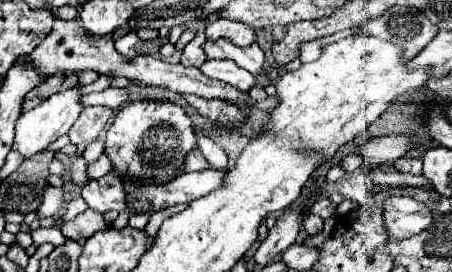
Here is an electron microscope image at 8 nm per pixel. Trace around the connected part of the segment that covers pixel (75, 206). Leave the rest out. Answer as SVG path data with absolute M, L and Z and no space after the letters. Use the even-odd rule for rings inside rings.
M75 197L75 199L71 199L69 205L67 205L67 209L65 209L65 213L63 213L63 221L69 221L71 217L79 215L79 213L85 211L85 209L87 209L87 203L83 201L83 197Z

